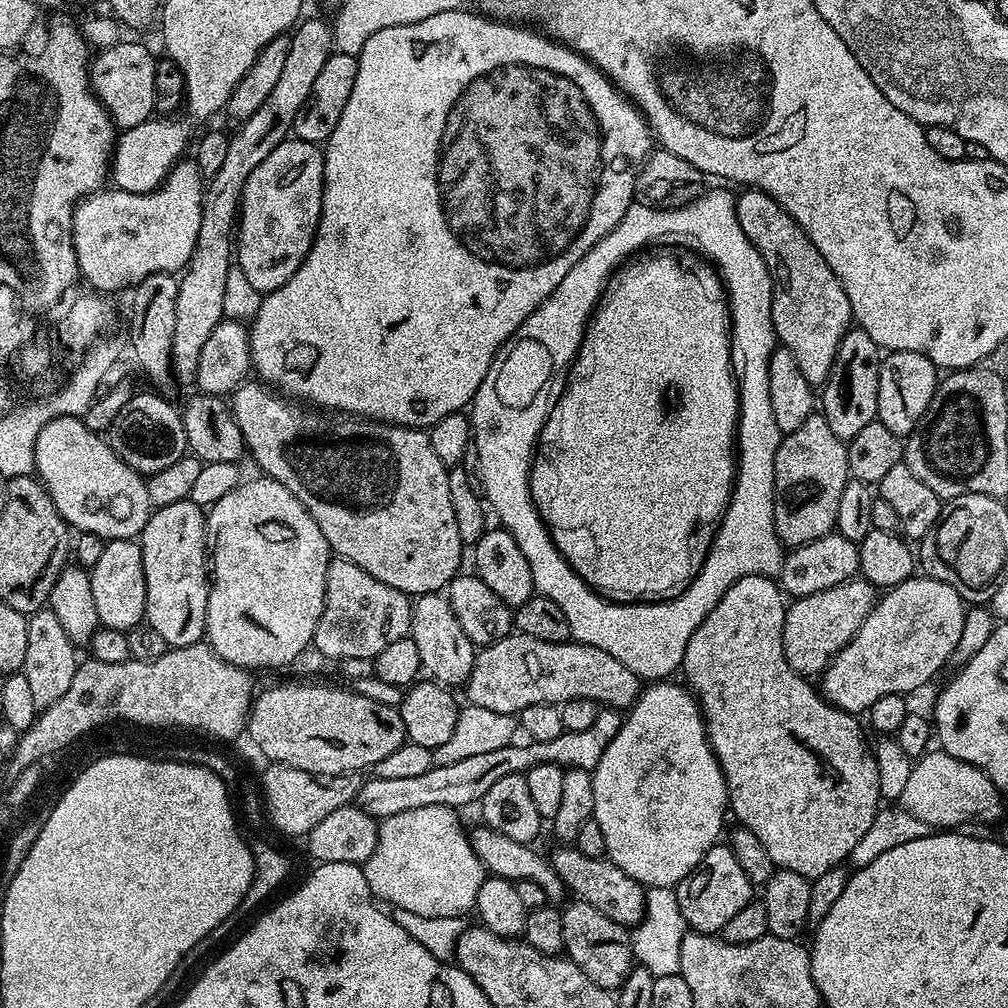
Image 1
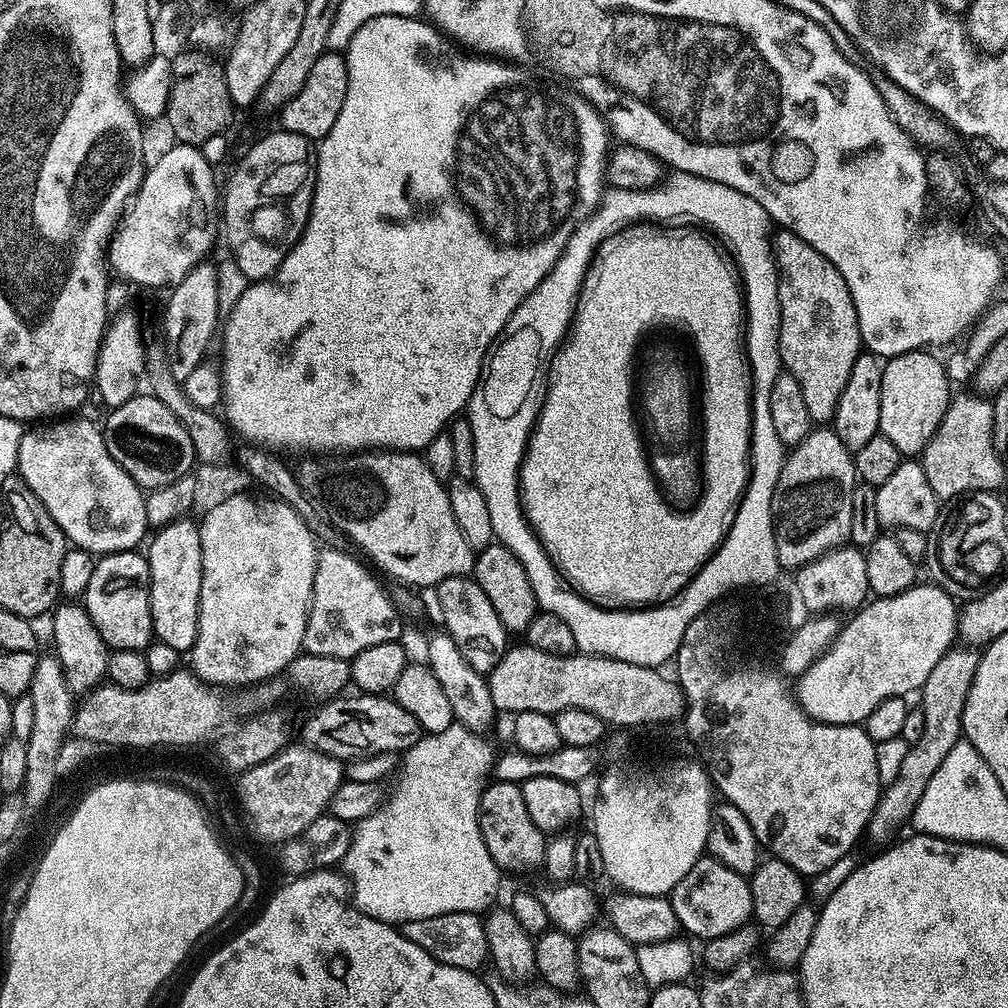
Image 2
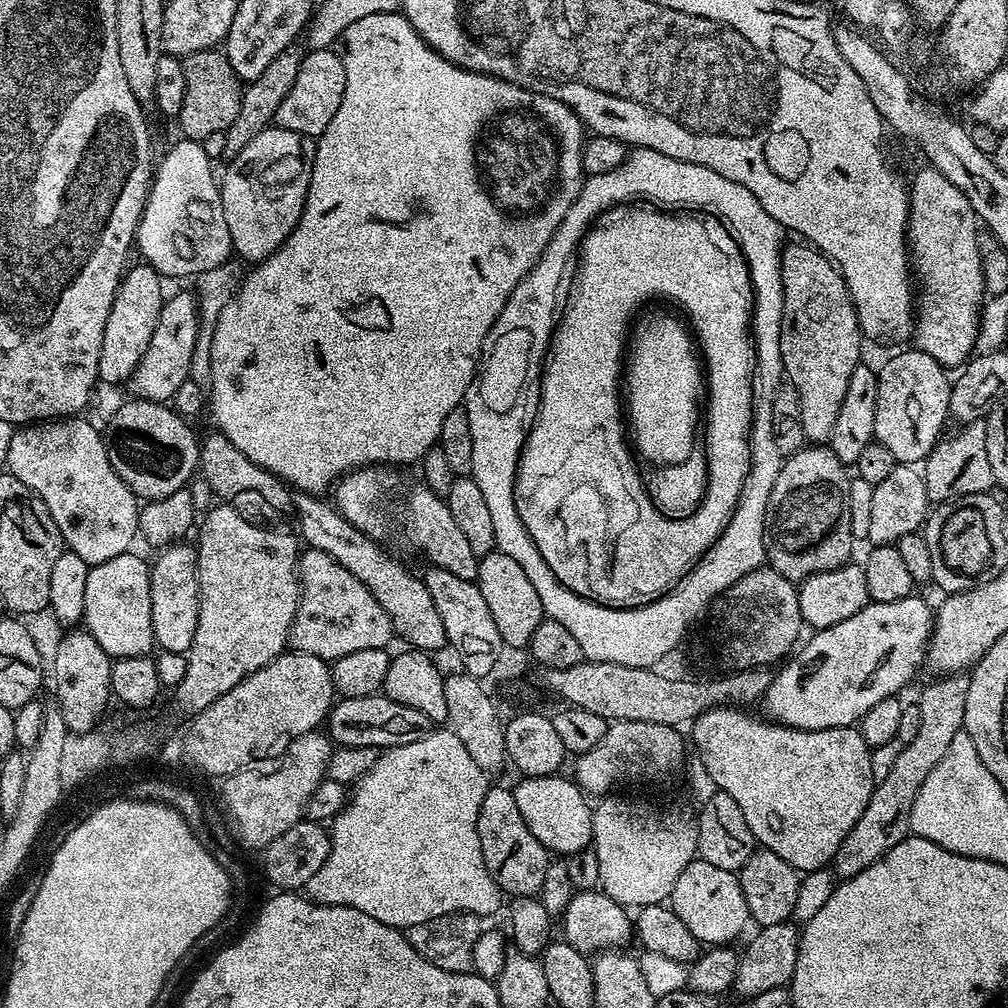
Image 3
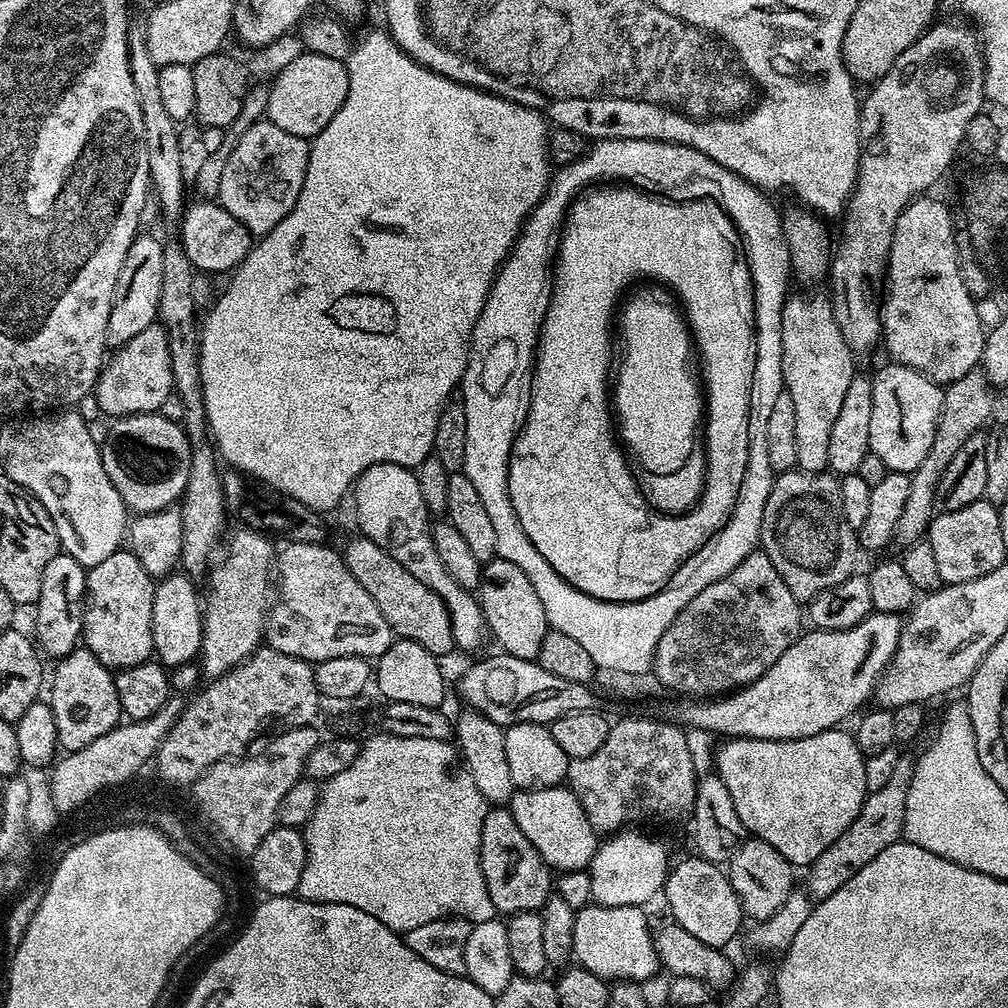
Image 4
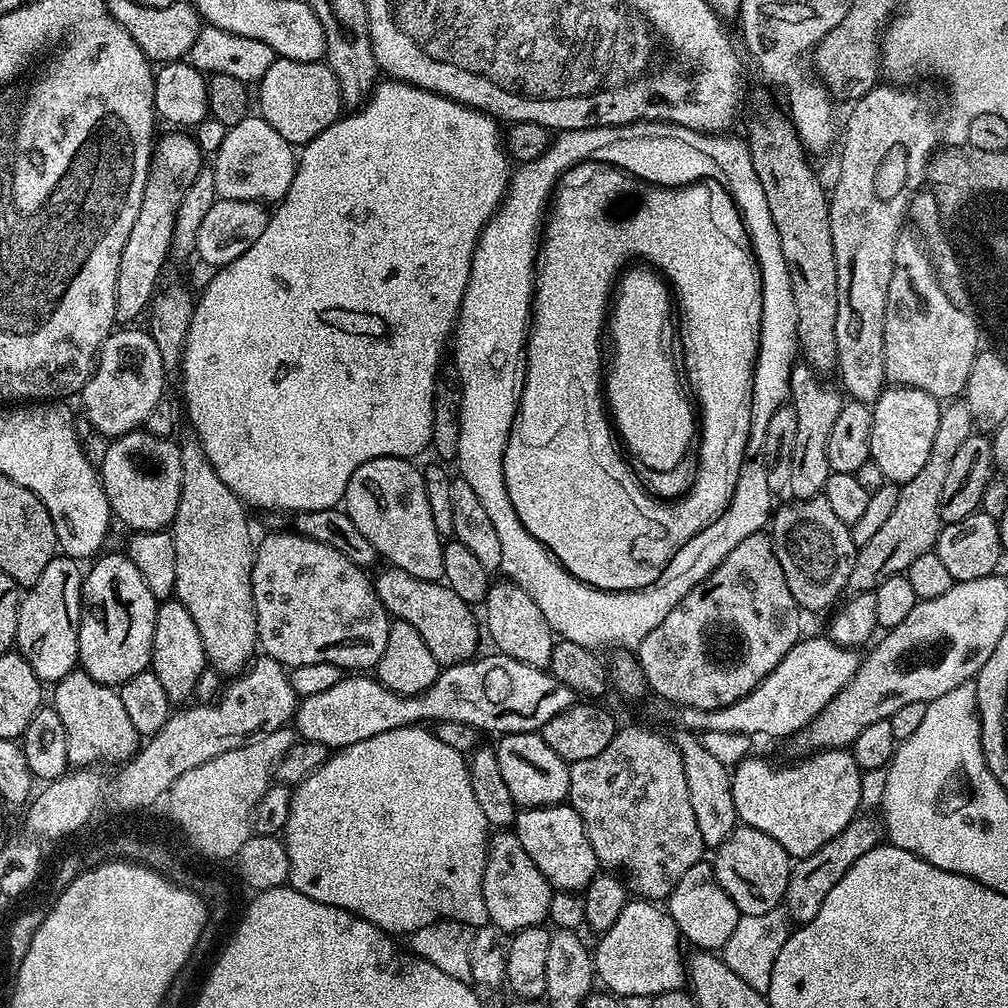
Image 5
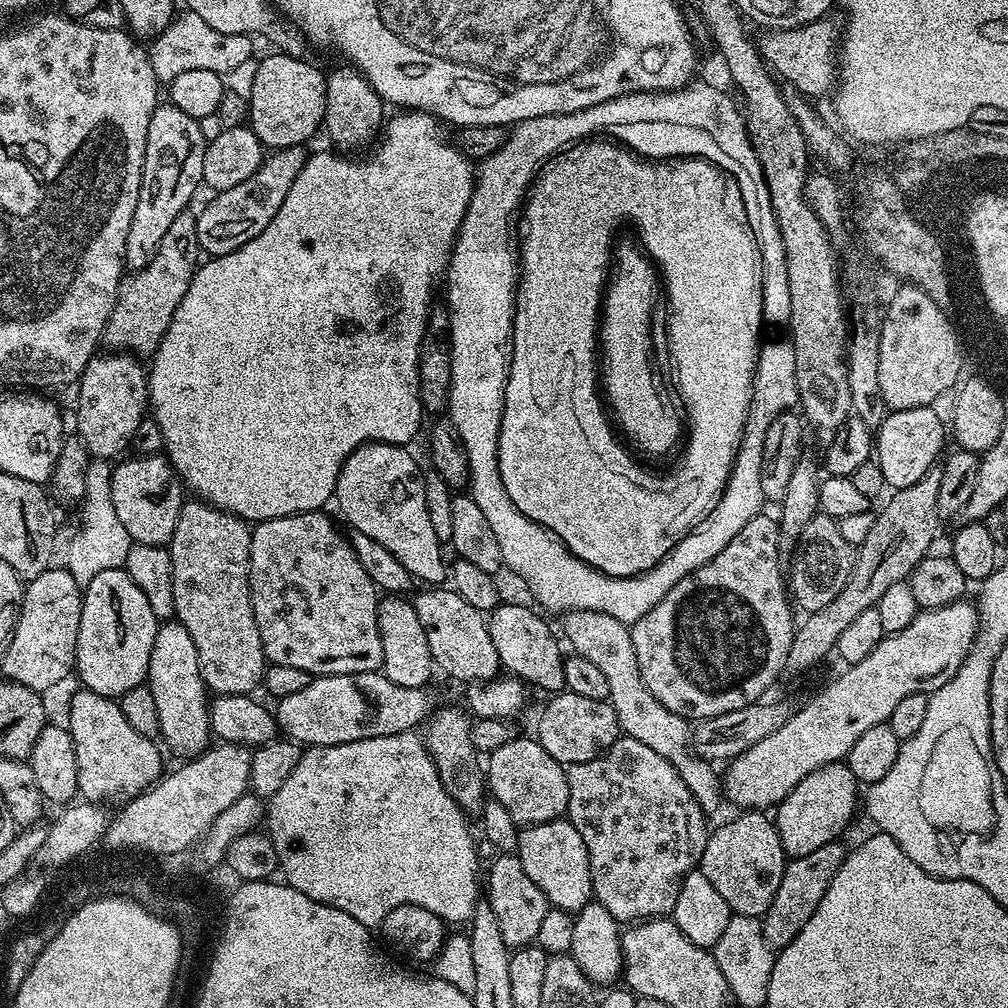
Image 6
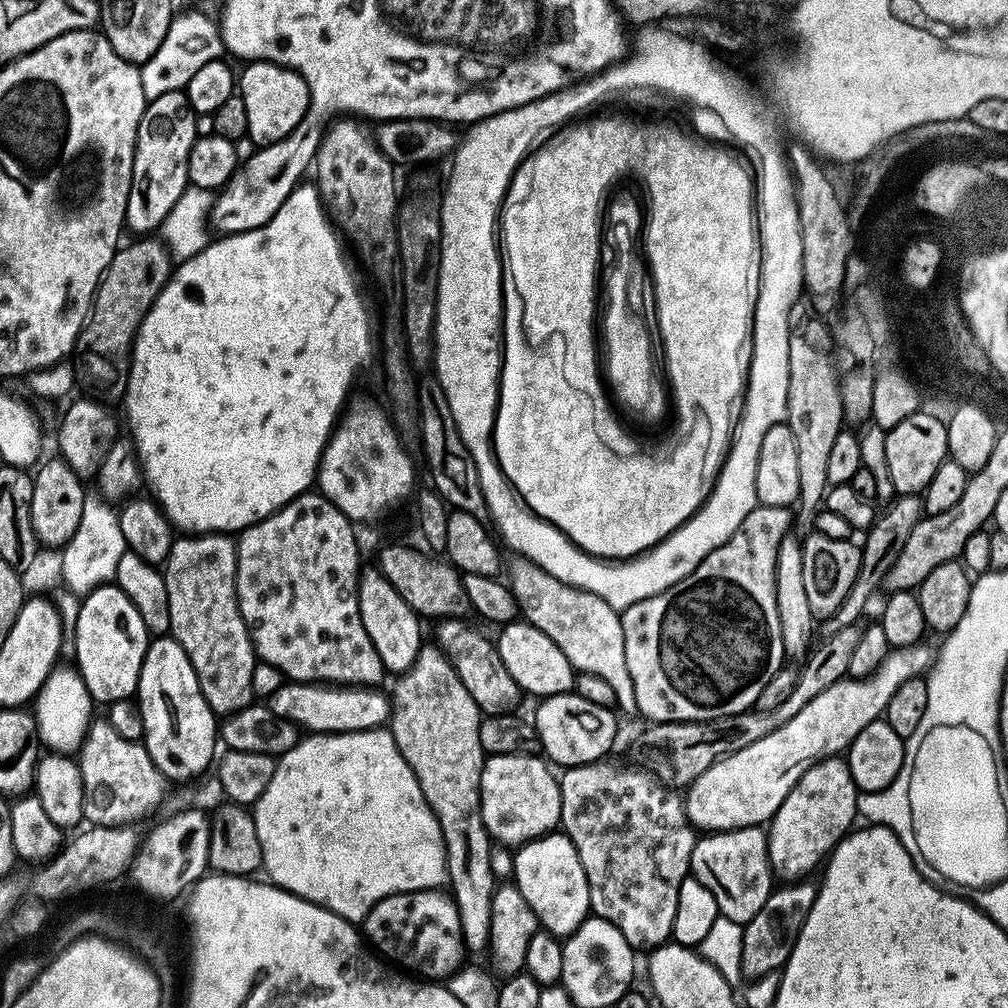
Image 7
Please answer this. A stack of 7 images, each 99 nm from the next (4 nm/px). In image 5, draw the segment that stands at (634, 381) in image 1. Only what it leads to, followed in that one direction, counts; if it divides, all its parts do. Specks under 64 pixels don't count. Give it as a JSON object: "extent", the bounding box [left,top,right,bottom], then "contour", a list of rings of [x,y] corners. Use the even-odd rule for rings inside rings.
{"extent":[504,160,762,592],"contour":[[[585,160],[573,165],[560,176],[556,183],[556,191],[550,201],[550,215],[542,228],[542,243],[536,258],[536,279],[534,281],[534,307],[530,317],[530,331],[526,345],[526,363],[524,366],[524,388],[520,391],[520,410],[512,424],[512,433],[506,442],[504,455],[504,477],[506,490],[510,494],[510,502],[514,502],[514,510],[518,510],[518,518],[522,518],[522,526],[538,538],[538,542],[548,548],[556,560],[576,578],[601,588],[606,592],[633,592],[636,588],[650,586],[670,562],[670,558],[694,534],[702,531],[711,520],[716,520],[724,513],[730,498],[734,494],[734,486],[738,486],[738,474],[742,470],[748,451],[748,435],[750,434],[750,414],[752,413],[752,375],[756,369],[756,351],[760,349],[760,319],[762,318],[762,290],[760,289],[760,267],[756,265],[756,253],[752,251],[752,243],[744,220],[736,201],[723,184],[716,180],[700,179],[695,184],[680,187],[660,187],[644,180],[635,178],[617,167],[594,160]],[[628,252],[644,252],[644,256],[652,256],[652,260],[660,260],[668,272],[672,272],[672,280],[676,280],[676,288],[680,288],[683,301],[684,321],[686,322],[686,341],[688,345],[688,367],[692,373],[692,381],[700,388],[700,400],[704,400],[704,449],[698,454],[696,478],[683,496],[665,502],[657,497],[649,496],[643,487],[634,488],[635,480],[628,480],[633,472],[629,461],[616,449],[612,441],[612,432],[608,429],[608,416],[596,412],[596,404],[602,403],[600,397],[600,376],[596,373],[596,328],[600,328],[600,304],[604,304],[604,288],[608,288],[608,276],[612,276],[612,268],[628,256]]]}

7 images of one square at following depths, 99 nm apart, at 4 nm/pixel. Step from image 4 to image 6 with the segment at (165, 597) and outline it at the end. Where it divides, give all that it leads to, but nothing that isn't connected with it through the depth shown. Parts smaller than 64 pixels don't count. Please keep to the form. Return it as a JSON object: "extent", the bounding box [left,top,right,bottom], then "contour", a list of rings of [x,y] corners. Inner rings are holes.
{"extent":[146,618,210,758],"contour":[[[175,618],[163,621],[156,629],[146,683],[150,694],[154,694],[154,703],[158,705],[160,736],[166,748],[168,743],[170,751],[184,756],[180,758],[199,756],[210,744],[210,693],[200,673],[194,638],[190,638],[190,630]]]}

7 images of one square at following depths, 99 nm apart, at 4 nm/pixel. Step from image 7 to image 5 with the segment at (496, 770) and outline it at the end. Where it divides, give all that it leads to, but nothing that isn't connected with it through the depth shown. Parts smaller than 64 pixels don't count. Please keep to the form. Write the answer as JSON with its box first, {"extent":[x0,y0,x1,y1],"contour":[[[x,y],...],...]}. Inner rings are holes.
{"extent":[495,732,570,808],"contour":[[[509,732],[499,737],[500,744],[495,745],[498,767],[502,770],[502,779],[506,781],[506,787],[510,790],[510,798],[520,808],[541,808],[551,804],[563,804],[567,801],[570,790],[569,761],[562,759],[550,746],[546,746],[543,735],[540,732]]]}

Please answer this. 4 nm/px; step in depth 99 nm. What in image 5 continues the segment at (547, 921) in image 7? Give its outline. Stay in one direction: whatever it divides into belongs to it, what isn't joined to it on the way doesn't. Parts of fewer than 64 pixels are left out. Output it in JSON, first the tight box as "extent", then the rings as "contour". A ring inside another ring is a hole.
{"extent":[514,804,598,892],"contour":[[[551,804],[541,808],[520,808],[516,814],[514,831],[526,854],[534,858],[538,870],[552,885],[562,892],[580,892],[588,887],[598,874],[594,846],[586,838],[582,818],[572,809],[571,804]]]}

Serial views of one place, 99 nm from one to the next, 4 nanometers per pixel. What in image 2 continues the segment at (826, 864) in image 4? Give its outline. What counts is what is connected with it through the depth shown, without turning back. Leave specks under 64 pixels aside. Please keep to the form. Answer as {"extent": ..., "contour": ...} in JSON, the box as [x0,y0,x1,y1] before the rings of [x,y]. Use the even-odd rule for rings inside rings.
{"extent":[867,646,980,841],"contour":[[[953,646],[948,649],[942,658],[938,658],[934,670],[930,670],[930,678],[926,678],[924,687],[918,693],[918,707],[924,712],[926,726],[922,729],[922,738],[907,749],[908,753],[900,760],[900,769],[892,780],[892,785],[885,787],[880,794],[880,801],[872,821],[868,823],[867,831],[873,832],[878,839],[887,841],[895,837],[903,824],[907,825],[912,819],[912,811],[918,806],[922,796],[922,790],[926,790],[926,782],[938,770],[942,764],[942,758],[954,750],[954,746],[962,738],[960,719],[962,710],[966,704],[966,694],[970,692],[970,686],[974,682],[974,674],[978,670],[980,652],[975,647],[965,646],[959,648]]]}

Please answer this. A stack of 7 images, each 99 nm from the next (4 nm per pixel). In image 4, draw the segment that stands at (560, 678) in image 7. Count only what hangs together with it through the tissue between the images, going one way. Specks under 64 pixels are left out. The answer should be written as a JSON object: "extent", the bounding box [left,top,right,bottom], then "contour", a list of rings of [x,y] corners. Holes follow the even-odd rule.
{"extent":[478,558,550,660],"contour":[[[497,558],[483,565],[478,589],[480,608],[488,623],[491,639],[500,643],[501,653],[523,660],[536,660],[539,657],[542,642],[550,631],[546,610],[542,610],[542,602],[534,586],[530,586],[530,580],[526,574],[522,574],[519,566],[514,566],[514,562]]]}

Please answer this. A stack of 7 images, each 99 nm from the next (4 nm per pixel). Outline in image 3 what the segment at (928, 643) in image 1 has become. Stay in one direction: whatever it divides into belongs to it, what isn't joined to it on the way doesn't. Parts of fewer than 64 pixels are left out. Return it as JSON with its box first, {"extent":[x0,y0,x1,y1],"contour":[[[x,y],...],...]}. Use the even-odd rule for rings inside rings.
{"extent":[762,594,934,732],"contour":[[[913,594],[889,604],[869,602],[865,608],[858,610],[858,614],[854,614],[854,618],[846,618],[846,622],[813,631],[812,637],[808,641],[805,639],[795,655],[775,673],[773,684],[766,690],[762,705],[772,715],[769,717],[777,724],[798,728],[801,732],[850,728],[862,719],[870,706],[900,694],[911,682],[912,675],[919,670],[920,664],[922,668],[925,663],[934,627],[933,605],[919,600],[918,596]]]}

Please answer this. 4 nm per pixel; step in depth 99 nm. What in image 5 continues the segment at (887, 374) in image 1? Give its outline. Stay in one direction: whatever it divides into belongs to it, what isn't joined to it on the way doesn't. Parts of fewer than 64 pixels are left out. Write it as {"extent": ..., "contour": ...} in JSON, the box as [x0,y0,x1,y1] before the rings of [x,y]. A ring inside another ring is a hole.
{"extent":[870,386,941,486],"contour":[[[899,386],[885,387],[876,403],[871,405],[870,458],[882,469],[885,481],[897,486],[905,484],[926,466],[930,446],[934,446],[934,434],[938,431],[941,407],[941,401],[926,394],[926,390]]]}

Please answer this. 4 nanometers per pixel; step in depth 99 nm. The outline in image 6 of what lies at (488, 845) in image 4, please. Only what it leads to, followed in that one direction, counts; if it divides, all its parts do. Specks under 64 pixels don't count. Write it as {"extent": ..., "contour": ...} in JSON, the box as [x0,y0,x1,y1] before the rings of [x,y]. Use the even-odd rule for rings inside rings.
{"extent":[486,854,550,950],"contour":[[[500,854],[497,860],[486,868],[486,902],[494,910],[494,918],[498,918],[498,926],[502,930],[502,942],[506,942],[509,950],[527,948],[533,943],[546,919],[550,907],[546,894],[534,882],[530,882],[526,870],[522,870],[519,855]]]}

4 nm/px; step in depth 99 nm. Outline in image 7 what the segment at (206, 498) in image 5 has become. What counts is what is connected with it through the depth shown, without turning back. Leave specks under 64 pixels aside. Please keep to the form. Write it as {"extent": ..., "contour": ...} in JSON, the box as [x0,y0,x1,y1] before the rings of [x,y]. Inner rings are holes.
{"extent":[162,534,258,718],"contour":[[[228,534],[181,535],[173,539],[162,571],[170,598],[168,632],[186,650],[210,710],[220,718],[236,715],[253,703],[252,679],[258,663],[238,606],[236,540]]]}

